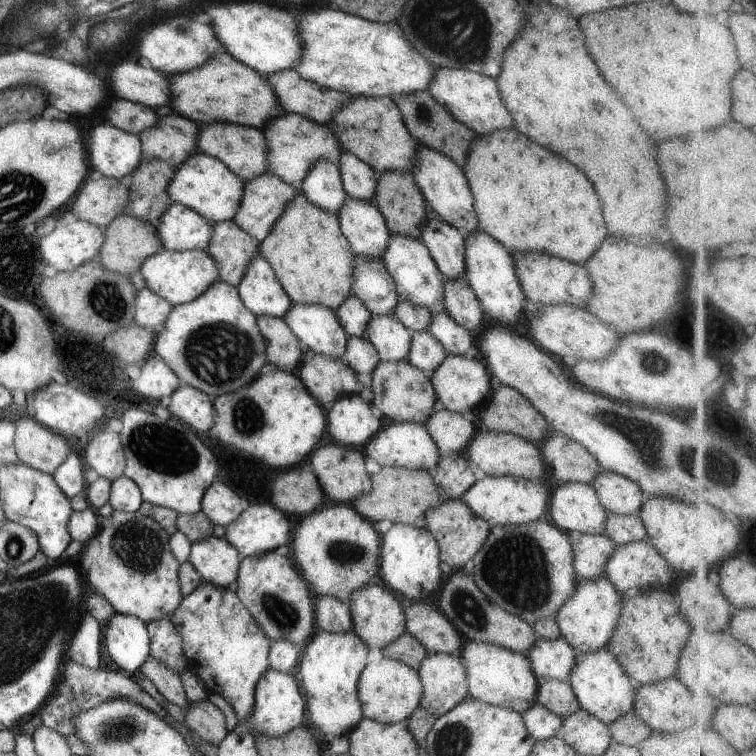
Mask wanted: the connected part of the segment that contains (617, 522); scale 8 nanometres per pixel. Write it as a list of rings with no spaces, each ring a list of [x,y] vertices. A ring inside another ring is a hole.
[[[609,514],[604,526],[604,535],[611,538],[617,545],[630,544],[638,540],[647,540],[644,523],[639,515]]]

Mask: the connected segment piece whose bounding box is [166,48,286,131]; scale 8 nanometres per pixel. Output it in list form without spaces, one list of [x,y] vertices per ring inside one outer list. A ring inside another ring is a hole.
[[[224,48],[214,54],[214,58],[208,60],[204,66],[192,72],[178,72],[176,76],[166,78],[170,82],[172,92],[170,108],[174,113],[178,112],[180,116],[200,126],[212,122],[230,122],[262,131],[268,120],[286,113],[264,75],[236,60]]]

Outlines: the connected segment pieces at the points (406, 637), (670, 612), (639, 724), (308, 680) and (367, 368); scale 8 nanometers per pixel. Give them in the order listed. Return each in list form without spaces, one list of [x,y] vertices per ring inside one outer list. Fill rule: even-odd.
[[[404,632],[400,638],[396,638],[396,640],[392,641],[392,644],[384,646],[381,650],[384,657],[400,661],[417,671],[420,668],[420,664],[429,655],[429,652],[426,652],[426,648],[407,632]]]
[[[649,589],[622,602],[620,618],[605,648],[636,685],[652,684],[674,674],[690,632],[692,628],[680,614],[679,602],[672,589]]]
[[[634,711],[610,724],[608,730],[611,740],[616,744],[634,747],[638,747],[642,740],[652,734],[652,729]]]
[[[317,628],[308,644],[304,644],[293,677],[298,680],[304,692],[307,724],[314,724],[314,727],[321,730],[328,737],[326,742],[334,736],[338,736],[343,742],[348,732],[356,728],[356,724],[360,724],[363,716],[358,700],[358,680],[367,664],[367,644],[354,630],[328,632]]]
[[[362,336],[348,338],[344,358],[346,358],[346,364],[357,374],[372,374],[381,362],[376,348]]]

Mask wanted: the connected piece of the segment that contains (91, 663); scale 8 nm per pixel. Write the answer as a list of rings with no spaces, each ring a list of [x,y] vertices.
[[[84,612],[76,624],[76,634],[70,640],[66,654],[68,660],[96,670],[102,666],[102,625]]]

